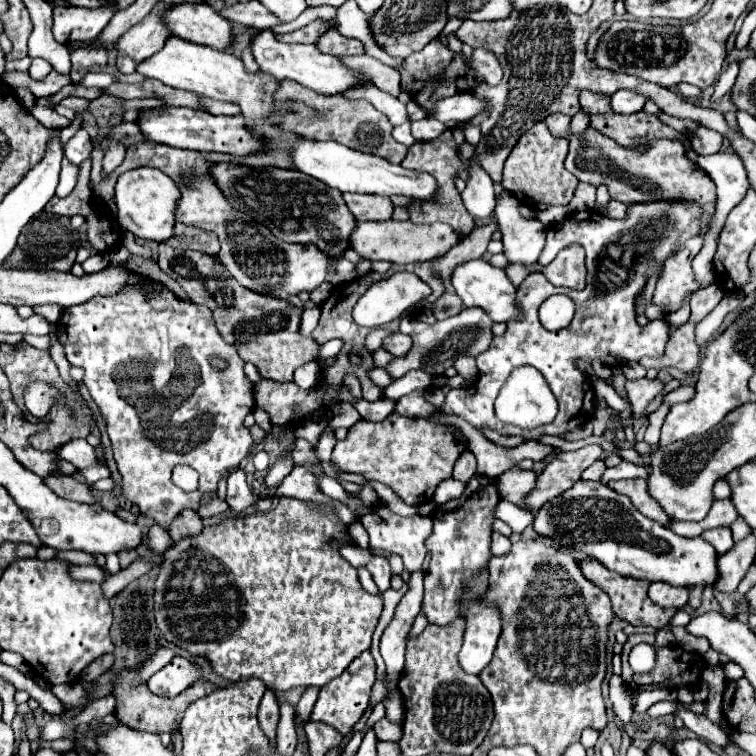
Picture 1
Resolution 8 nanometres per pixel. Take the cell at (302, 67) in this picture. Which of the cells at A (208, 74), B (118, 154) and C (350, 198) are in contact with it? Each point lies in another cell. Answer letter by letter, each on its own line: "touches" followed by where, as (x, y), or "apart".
A: touches (270, 75)
B: apart
C: apart

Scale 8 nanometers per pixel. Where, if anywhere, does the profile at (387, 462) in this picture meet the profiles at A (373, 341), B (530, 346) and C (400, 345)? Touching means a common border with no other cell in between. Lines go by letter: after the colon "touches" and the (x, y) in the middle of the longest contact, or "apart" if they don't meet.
A: apart
B: touches (414, 417)
C: apart

